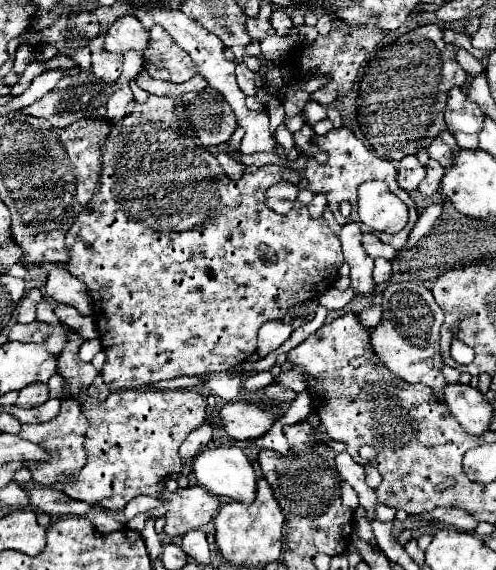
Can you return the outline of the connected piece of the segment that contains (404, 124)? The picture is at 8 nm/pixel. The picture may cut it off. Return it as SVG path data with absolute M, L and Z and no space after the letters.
M438 24L420 26L400 36L396 42L384 46L382 50L378 50L374 60L370 60L370 64L366 66L358 92L358 124L368 144L376 150L380 158L400 160L408 154L416 154L420 148L426 148L436 138L438 132L446 128L444 108L448 90L452 86L464 86L464 84L466 84L466 72L456 62L456 46L444 44L442 30Z

